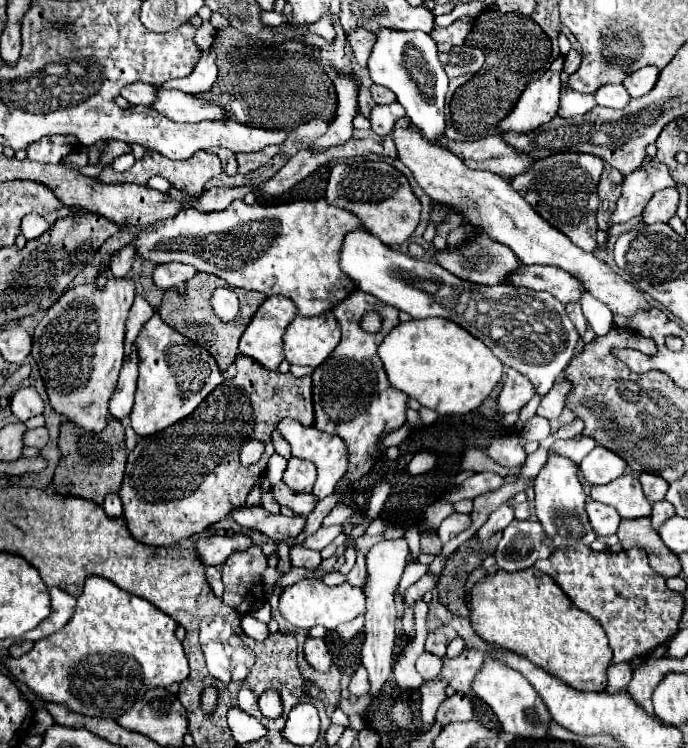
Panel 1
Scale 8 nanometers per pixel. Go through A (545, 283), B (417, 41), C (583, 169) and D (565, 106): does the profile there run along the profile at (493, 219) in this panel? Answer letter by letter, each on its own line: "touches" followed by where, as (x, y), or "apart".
A: touches (559, 268)
B: touches (425, 138)
C: touches (547, 220)
D: apart

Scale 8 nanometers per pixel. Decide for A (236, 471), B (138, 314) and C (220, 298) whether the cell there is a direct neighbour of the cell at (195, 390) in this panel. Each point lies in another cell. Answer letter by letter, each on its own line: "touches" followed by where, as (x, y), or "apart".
A: touches (185, 416)
B: touches (143, 326)
C: apart

